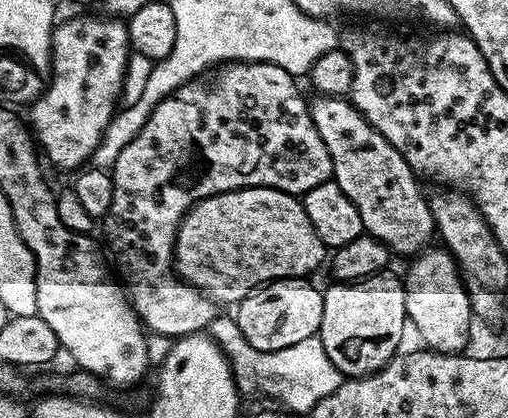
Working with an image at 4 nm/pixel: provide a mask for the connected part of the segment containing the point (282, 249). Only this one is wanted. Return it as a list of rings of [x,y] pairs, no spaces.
[[[251,186],[245,190],[231,190],[225,194],[201,198],[180,219],[176,233],[174,269],[185,282],[198,287],[217,303],[235,304],[253,290],[267,286],[270,282],[308,276],[311,270],[319,268],[324,253],[325,244],[318,232],[314,232],[314,224],[310,224],[310,216],[306,216],[304,203],[297,195],[265,186]]]

